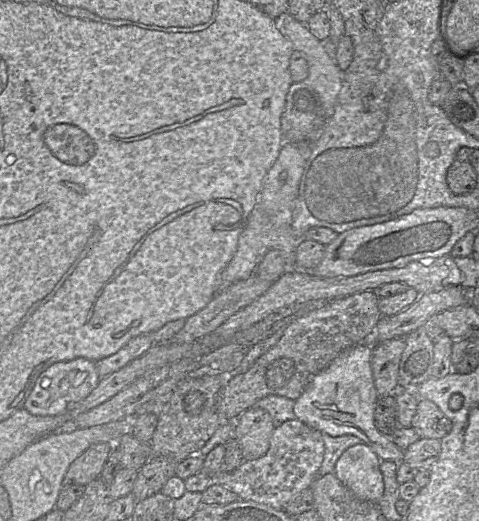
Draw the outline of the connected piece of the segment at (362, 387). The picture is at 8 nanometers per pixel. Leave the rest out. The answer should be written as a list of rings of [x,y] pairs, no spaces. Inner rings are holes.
[[[365,343],[357,344],[339,355],[327,368],[313,377],[301,396],[295,401],[294,414],[307,426],[332,437],[354,435],[368,445],[382,461],[400,463],[403,461],[404,450],[379,432],[375,426],[374,412],[378,394],[373,380],[371,356],[372,346]]]

